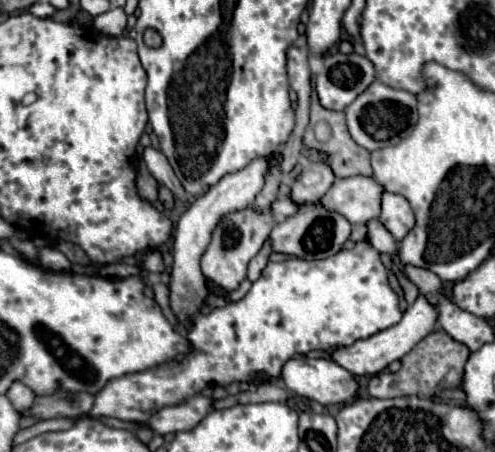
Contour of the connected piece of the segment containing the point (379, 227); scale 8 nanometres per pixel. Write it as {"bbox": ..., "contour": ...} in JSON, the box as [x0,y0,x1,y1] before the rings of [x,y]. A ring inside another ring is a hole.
{"bbox":[367,220,397,254],"contour":[[[371,220],[367,222],[369,228],[369,244],[385,254],[395,254],[397,252],[397,244],[395,238],[391,236],[391,232],[387,232],[387,228],[383,228],[383,224],[379,224],[379,220]]]}

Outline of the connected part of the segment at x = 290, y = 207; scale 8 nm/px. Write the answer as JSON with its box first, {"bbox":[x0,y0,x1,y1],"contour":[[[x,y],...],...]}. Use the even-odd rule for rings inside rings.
{"bbox":[271,198,301,218],"contour":[[[275,198],[271,204],[271,214],[273,216],[281,216],[281,218],[289,218],[293,214],[297,214],[301,204],[293,202],[291,198]]]}

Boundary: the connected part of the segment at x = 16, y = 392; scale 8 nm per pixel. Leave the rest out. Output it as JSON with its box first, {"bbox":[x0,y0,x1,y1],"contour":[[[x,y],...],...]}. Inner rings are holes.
{"bbox":[7,382,35,414],"contour":[[[15,382],[9,392],[7,392],[7,398],[11,400],[13,408],[19,412],[19,414],[25,414],[31,406],[33,406],[33,400],[35,400],[35,394],[31,392],[31,388],[27,388],[25,384],[21,382]]]}

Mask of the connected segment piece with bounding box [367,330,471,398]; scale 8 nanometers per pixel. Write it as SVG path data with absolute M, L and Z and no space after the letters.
M437 330L427 334L409 354L401 358L399 372L379 372L371 376L367 386L369 396L373 398L397 398L397 396L421 396L421 398L435 398L439 392L449 388L459 388L463 382L463 368L469 358L469 348L455 342L447 332Z

